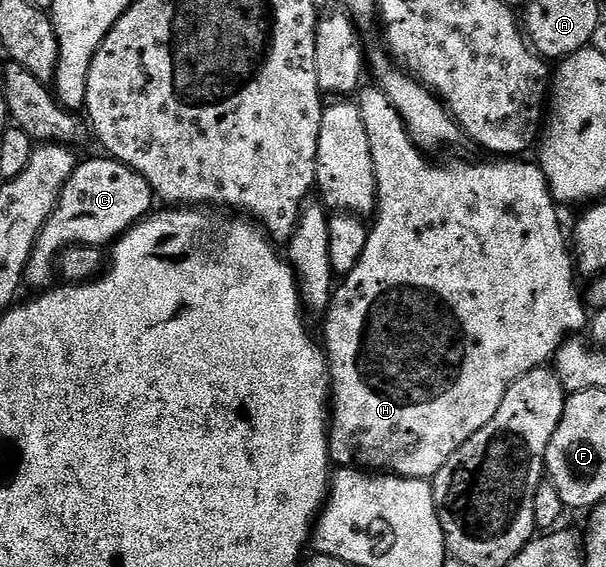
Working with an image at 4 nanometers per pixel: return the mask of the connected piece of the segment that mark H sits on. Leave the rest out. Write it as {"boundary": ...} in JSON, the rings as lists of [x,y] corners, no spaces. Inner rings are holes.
{"boundary":[[[377,86],[370,87],[364,87],[358,93],[357,103],[361,110],[361,122],[365,122],[365,131],[369,134],[369,150],[373,154],[373,166],[375,167],[375,183],[377,185],[377,211],[373,216],[375,225],[373,223],[370,225],[367,241],[365,242],[365,250],[361,254],[361,262],[357,262],[355,269],[352,272],[346,273],[342,277],[341,283],[334,289],[331,298],[331,307],[325,313],[327,325],[323,328],[323,336],[327,339],[327,344],[325,343],[327,367],[331,370],[331,398],[329,401],[330,407],[333,409],[329,416],[331,458],[339,468],[357,467],[364,470],[374,470],[379,474],[404,476],[405,478],[413,478],[414,480],[431,480],[441,470],[441,466],[445,466],[445,462],[449,462],[449,458],[461,445],[469,442],[469,438],[473,438],[473,434],[477,434],[477,430],[485,427],[493,418],[493,414],[497,414],[497,410],[501,406],[501,402],[505,398],[509,386],[513,382],[517,382],[517,378],[529,374],[535,368],[544,367],[568,338],[579,334],[582,328],[584,331],[588,327],[589,312],[585,307],[585,300],[581,292],[575,289],[577,268],[573,263],[573,252],[569,247],[568,237],[567,240],[563,237],[563,224],[559,221],[558,212],[560,209],[557,207],[554,197],[551,196],[550,186],[547,184],[546,176],[539,164],[535,162],[532,162],[532,164],[522,164],[524,161],[519,158],[499,158],[494,161],[496,164],[466,164],[463,160],[451,160],[448,164],[430,164],[423,157],[426,155],[411,141],[411,136],[407,132],[407,127],[401,118],[401,114],[397,114],[397,110],[391,105],[386,94]]]}

